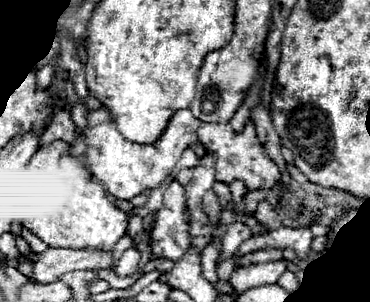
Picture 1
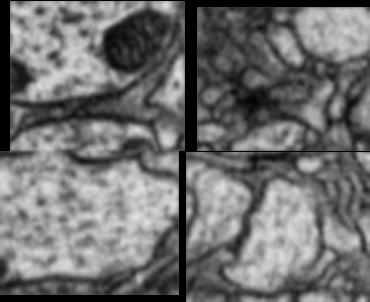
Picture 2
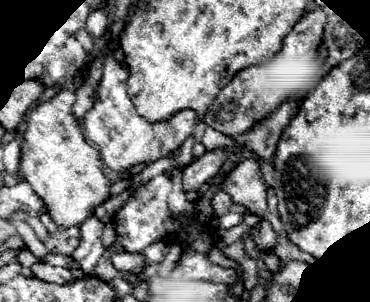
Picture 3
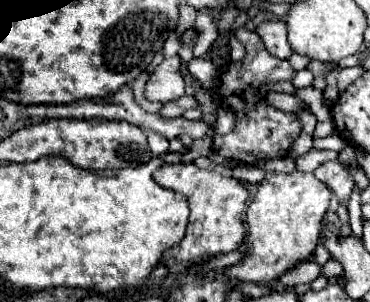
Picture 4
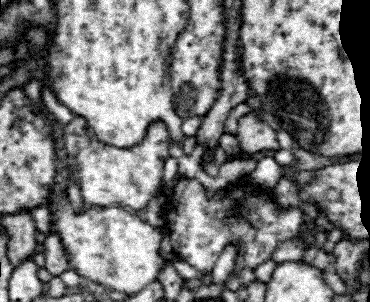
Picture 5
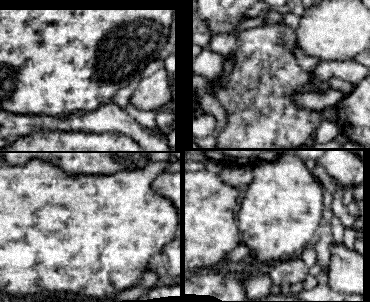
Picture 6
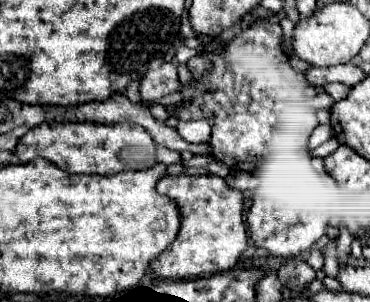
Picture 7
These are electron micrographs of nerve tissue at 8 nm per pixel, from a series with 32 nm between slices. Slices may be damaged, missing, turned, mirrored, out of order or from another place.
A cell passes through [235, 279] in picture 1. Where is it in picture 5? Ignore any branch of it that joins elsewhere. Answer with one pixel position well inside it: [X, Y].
[293, 251]

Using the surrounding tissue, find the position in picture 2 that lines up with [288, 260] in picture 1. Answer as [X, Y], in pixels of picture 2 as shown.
[260, 21]

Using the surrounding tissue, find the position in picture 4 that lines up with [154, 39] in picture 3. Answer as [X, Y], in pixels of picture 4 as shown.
[127, 252]

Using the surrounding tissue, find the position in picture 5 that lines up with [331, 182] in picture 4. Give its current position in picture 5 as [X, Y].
[144, 295]

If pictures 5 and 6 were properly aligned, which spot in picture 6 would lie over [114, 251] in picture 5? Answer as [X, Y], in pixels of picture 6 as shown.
[282, 213]

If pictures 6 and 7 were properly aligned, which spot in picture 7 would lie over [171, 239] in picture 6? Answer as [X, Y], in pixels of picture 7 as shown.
[176, 238]

